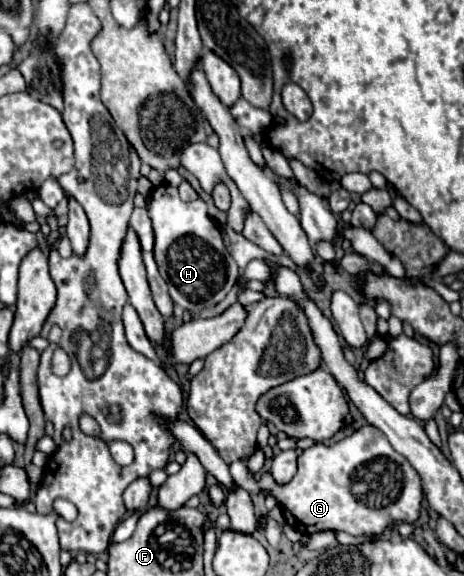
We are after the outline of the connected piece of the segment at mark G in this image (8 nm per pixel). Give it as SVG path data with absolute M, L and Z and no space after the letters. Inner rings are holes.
M371 425L357 429L333 445L319 443L305 449L299 455L299 471L287 485L275 485L271 473L255 481L247 466L240 462L248 460L238 460L229 468L234 481L249 493L271 493L279 501L287 523L303 535L319 531L345 531L353 537L363 533L377 535L389 523L415 523L421 515L423 489L419 473ZM351 491L357 491L357 497Z

